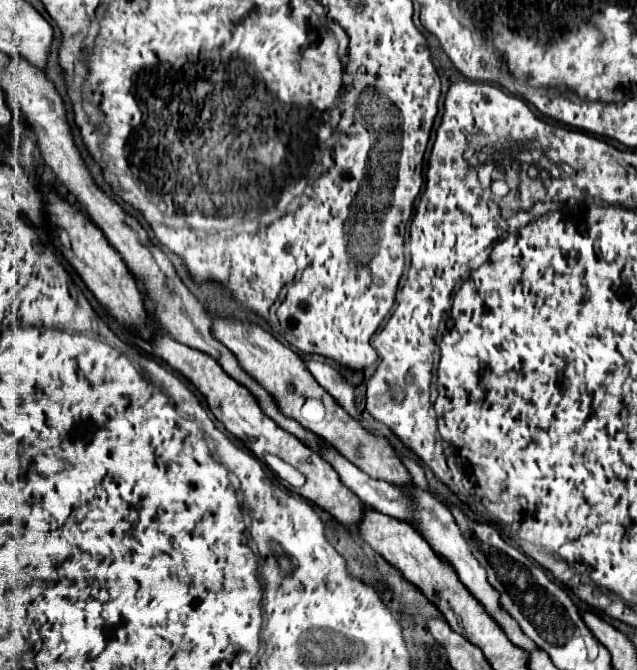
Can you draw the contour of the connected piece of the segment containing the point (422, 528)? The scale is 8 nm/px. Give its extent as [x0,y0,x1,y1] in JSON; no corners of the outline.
[320,445,538,653]

